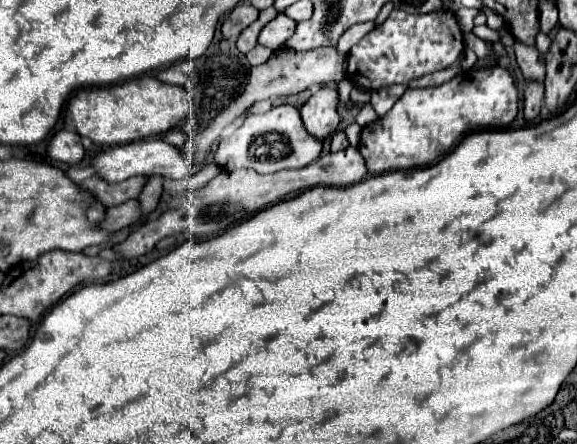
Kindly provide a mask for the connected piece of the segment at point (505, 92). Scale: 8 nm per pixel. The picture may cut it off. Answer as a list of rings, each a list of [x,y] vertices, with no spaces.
[[[500,66],[472,68],[466,72],[460,72],[460,76],[454,76],[446,84],[406,90],[386,116],[382,116],[376,122],[362,128],[358,148],[366,160],[368,174],[382,174],[382,172],[390,172],[390,170],[408,170],[408,168],[430,166],[430,164],[438,162],[444,154],[448,154],[456,146],[456,142],[462,138],[462,134],[472,132],[472,130],[504,128],[516,118],[516,114],[518,114],[518,90],[516,90],[514,80],[508,74],[508,70],[504,70]]]

